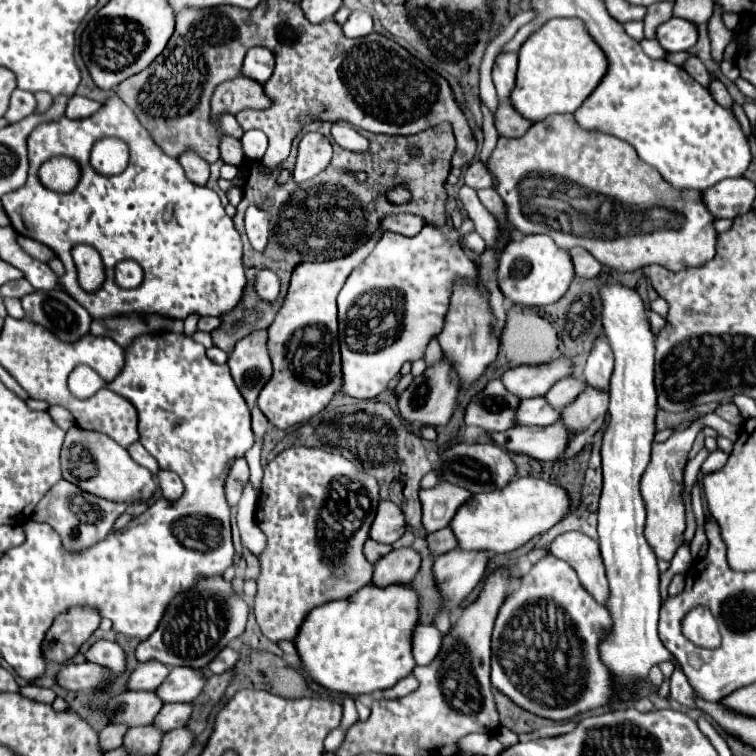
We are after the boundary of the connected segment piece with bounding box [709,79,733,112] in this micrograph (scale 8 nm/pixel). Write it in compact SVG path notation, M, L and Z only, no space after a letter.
M716 79L711 82L709 89L715 101L732 112L733 99L725 85L719 79Z

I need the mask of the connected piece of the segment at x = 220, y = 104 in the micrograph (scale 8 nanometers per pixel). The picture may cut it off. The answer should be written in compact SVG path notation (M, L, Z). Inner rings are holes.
M246 76L222 82L212 96L212 116L218 118L222 112L236 114L244 108L268 108L272 100L264 94L262 84Z

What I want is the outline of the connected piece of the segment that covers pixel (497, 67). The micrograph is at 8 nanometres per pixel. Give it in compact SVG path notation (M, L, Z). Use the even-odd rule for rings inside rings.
M500 54L496 58L496 64L492 68L492 78L494 78L494 86L500 100L508 100L514 90L516 64L518 64L516 54Z

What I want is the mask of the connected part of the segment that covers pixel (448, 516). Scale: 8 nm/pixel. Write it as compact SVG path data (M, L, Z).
M442 482L434 488L420 492L422 502L422 524L428 532L436 532L450 524L456 510L472 498L472 492L456 484Z

